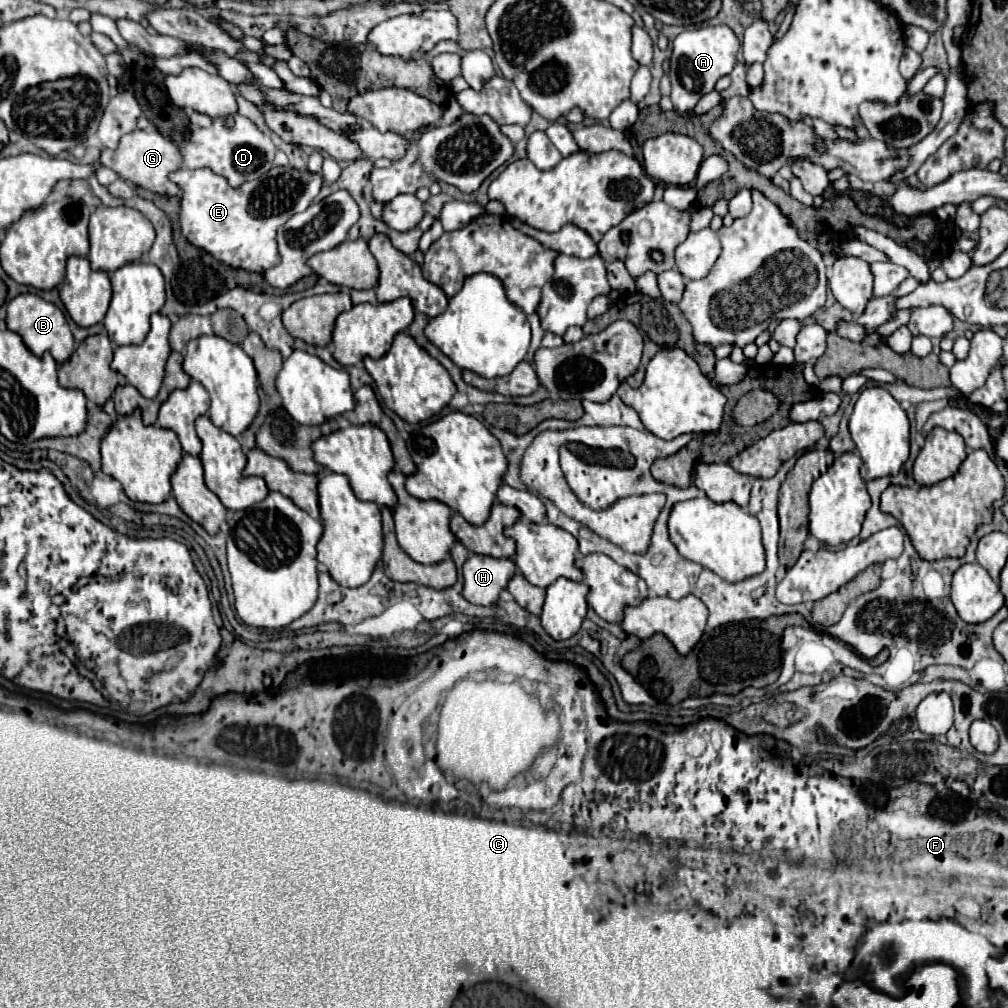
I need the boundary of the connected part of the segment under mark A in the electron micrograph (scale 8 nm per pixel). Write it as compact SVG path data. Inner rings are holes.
M727 25L688 26L673 41L673 55L669 69L669 79L673 85L671 101L675 105L675 111L681 115L691 113L697 101L705 93L713 91L717 79L731 73L731 69L737 63L737 51L741 45L737 35Z

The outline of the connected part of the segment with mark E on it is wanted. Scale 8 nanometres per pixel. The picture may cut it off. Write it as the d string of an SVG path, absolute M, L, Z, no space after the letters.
M273 167L265 177L247 181L245 185L231 187L225 177L215 175L211 169L179 169L169 175L173 183L177 183L183 191L181 197L181 233L187 237L189 243L195 247L205 249L211 253L215 259L235 267L235 269L245 269L245 271L257 271L263 273L275 265L279 265L279 249L277 249L277 227L281 227L291 215L305 211L317 193L321 191L323 177L321 173L311 173L311 171L299 171L295 167Z

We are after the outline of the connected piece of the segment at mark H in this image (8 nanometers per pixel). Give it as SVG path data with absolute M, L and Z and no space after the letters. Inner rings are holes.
M471 555L463 565L463 597L475 605L493 605L513 575L513 559Z

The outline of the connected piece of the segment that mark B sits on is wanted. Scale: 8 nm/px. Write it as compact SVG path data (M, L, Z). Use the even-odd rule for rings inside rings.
M21 293L15 299L11 299L7 303L7 319L5 321L7 321L9 329L13 329L15 333L19 333L23 337L25 345L35 355L43 355L45 351L49 351L59 365L65 363L71 357L73 349L75 349L73 333L69 329L69 323L63 315L63 311L57 305L45 301L43 297L39 297L35 293Z

